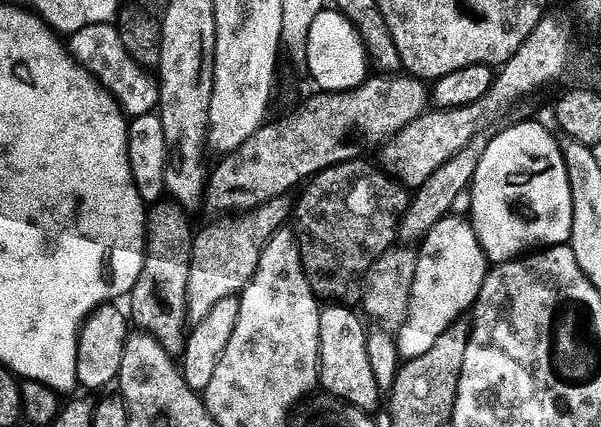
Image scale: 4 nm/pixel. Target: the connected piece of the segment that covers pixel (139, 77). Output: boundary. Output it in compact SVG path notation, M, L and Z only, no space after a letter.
M113 23L90 24L82 28L77 34L71 35L67 39L66 45L72 51L72 59L75 60L85 70L90 72L92 77L112 95L112 99L117 102L120 109L124 111L129 119L138 116L146 116L153 113L160 105L160 83L148 70L140 67L135 62L129 52L126 52L126 44L122 44L122 36L119 29Z

